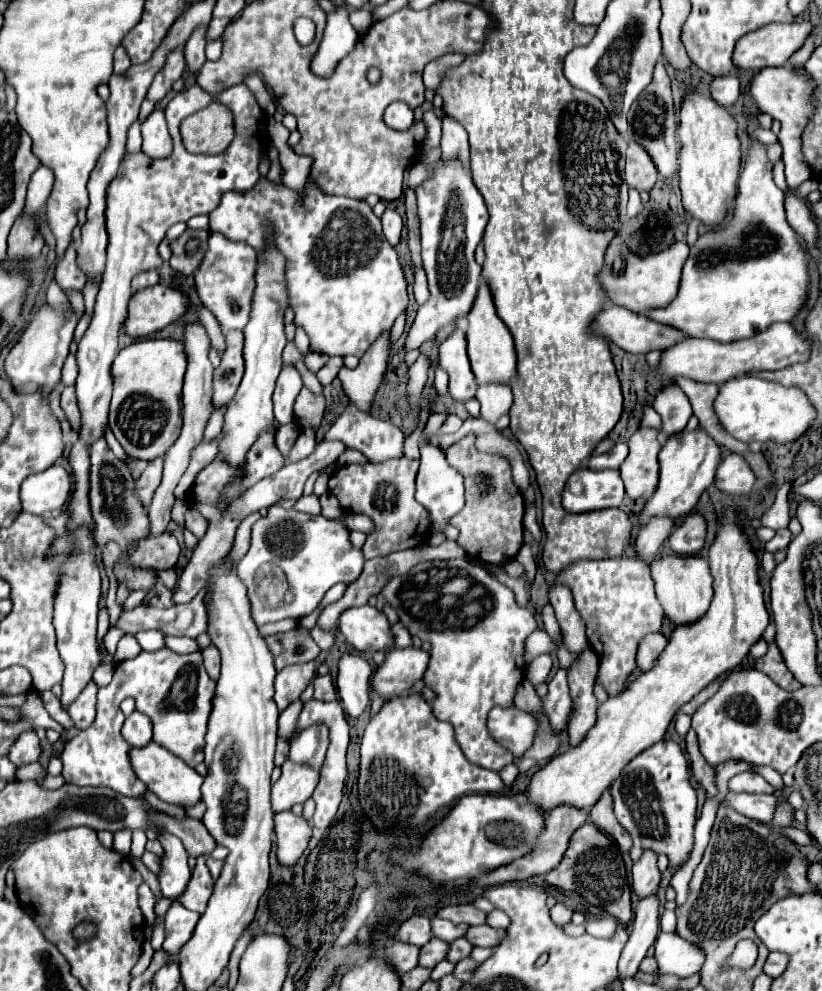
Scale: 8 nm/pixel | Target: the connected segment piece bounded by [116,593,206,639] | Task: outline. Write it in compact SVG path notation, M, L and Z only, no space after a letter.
M202 593L186 605L178 605L178 611L180 613L176 615L176 605L170 609L138 605L132 611L122 611L116 627L130 635L156 629L164 635L182 635L192 639L206 631L206 607L202 601Z

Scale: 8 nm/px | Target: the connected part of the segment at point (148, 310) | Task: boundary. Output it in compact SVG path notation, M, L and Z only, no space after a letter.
M154 285L134 291L128 303L128 317L120 327L120 333L134 339L148 337L174 323L186 311L186 305L186 295L172 287Z

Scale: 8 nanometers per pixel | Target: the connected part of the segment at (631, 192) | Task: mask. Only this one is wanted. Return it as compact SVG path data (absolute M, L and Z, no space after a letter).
M628 189L628 207L626 207L626 213L628 217L636 217L636 213L640 213L642 209L642 199L640 199L640 193L636 189Z

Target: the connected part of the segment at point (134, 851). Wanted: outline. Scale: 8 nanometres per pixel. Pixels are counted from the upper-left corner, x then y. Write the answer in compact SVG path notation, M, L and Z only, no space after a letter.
M140 829L133 831L130 858L131 859L141 858L145 851L146 843L147 843L147 837L145 831Z

